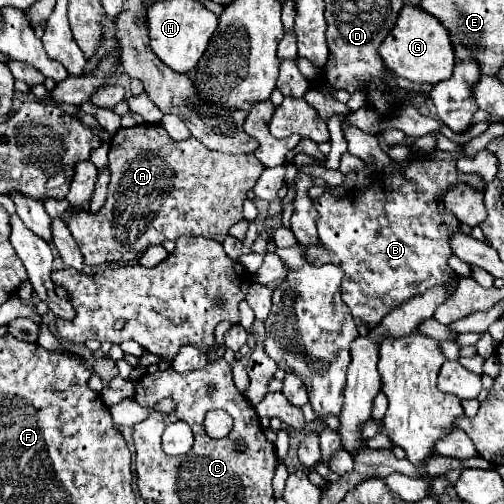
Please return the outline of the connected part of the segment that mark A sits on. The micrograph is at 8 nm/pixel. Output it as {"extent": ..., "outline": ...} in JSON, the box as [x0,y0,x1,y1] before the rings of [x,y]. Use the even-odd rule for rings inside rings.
{"extent":[67,123,265,265],"outline":[[[141,123],[129,129],[119,129],[111,137],[109,169],[113,169],[113,179],[109,183],[109,195],[103,211],[97,215],[89,211],[75,211],[71,221],[67,221],[81,249],[85,265],[131,263],[137,261],[147,247],[163,245],[167,239],[177,241],[183,235],[207,237],[223,243],[227,229],[243,219],[243,201],[247,199],[247,191],[255,187],[265,167],[255,161],[255,155],[211,151],[193,137],[185,141],[173,141],[161,125]]]}

